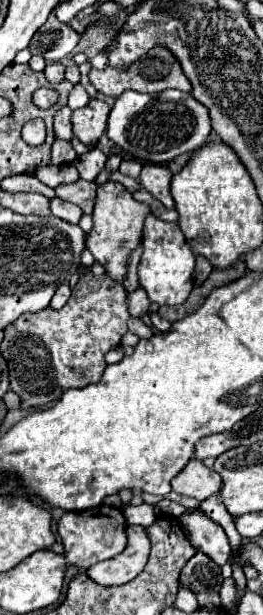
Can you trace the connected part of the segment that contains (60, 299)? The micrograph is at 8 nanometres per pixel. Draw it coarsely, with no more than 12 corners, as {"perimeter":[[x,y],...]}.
{"perimeter":[[69,283],[55,291],[49,307],[61,309],[71,295]]}

